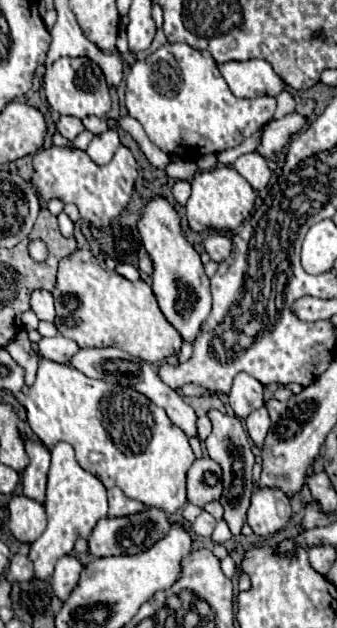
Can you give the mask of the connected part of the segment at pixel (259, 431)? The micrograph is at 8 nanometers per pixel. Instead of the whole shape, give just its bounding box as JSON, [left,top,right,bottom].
[245,408,271,446]

